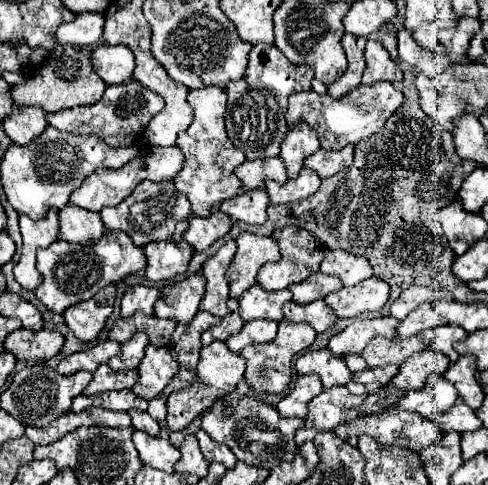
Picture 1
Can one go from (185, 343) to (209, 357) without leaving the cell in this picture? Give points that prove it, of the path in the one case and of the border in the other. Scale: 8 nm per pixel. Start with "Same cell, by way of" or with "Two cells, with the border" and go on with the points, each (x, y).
Two cells, with the border (166, 399), (170, 393), (183, 391), (193, 382), (196, 382), (196, 367), (198, 366), (200, 349), (203, 346)

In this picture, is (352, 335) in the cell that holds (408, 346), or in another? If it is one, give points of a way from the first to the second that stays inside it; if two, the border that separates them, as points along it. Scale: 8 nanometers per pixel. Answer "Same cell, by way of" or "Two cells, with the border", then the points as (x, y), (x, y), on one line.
Two cells, with the border (361, 354), (364, 347), (376, 337), (382, 336), (386, 337), (386, 339), (396, 337)

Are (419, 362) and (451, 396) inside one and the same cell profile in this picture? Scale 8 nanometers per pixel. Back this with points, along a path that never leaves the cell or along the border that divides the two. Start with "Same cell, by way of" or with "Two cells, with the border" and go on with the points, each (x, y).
Two cells, with the border (400, 395), (403, 395), (405, 392), (411, 390), (418, 390), (424, 387), (424, 383), (426, 382), (426, 379), (428, 378), (429, 374), (445, 374)

